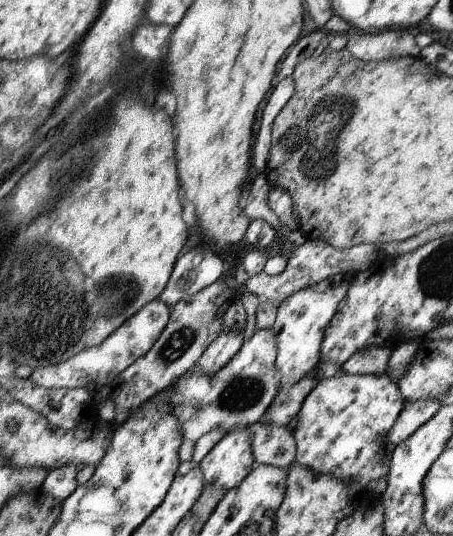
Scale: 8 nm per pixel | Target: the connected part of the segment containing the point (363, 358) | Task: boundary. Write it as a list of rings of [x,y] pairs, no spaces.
[[[372,347],[355,354],[341,366],[341,371],[355,375],[380,376],[386,373],[392,349]]]

